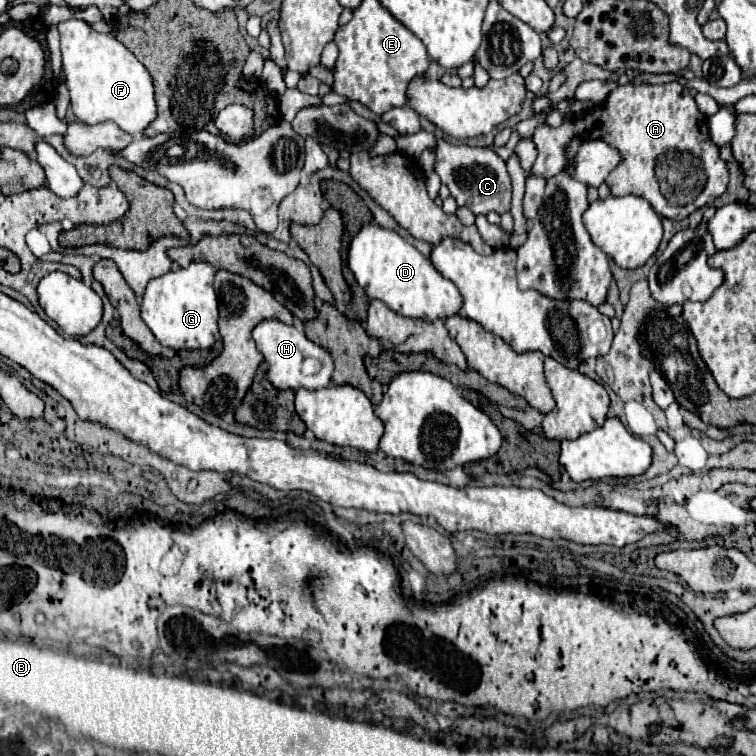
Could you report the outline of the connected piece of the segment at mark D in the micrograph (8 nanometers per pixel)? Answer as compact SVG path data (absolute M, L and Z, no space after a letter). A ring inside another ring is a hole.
M375 222L361 226L361 230L355 234L349 246L347 264L369 298L385 302L401 316L437 320L453 316L461 308L461 294L457 286L441 276L429 258L405 242L405 238L401 238L395 230L387 230Z

